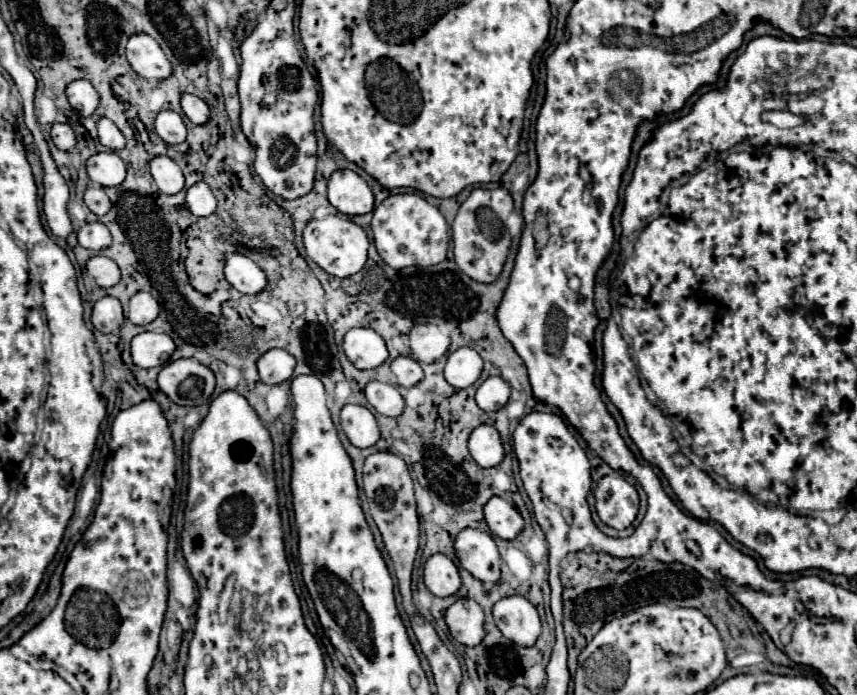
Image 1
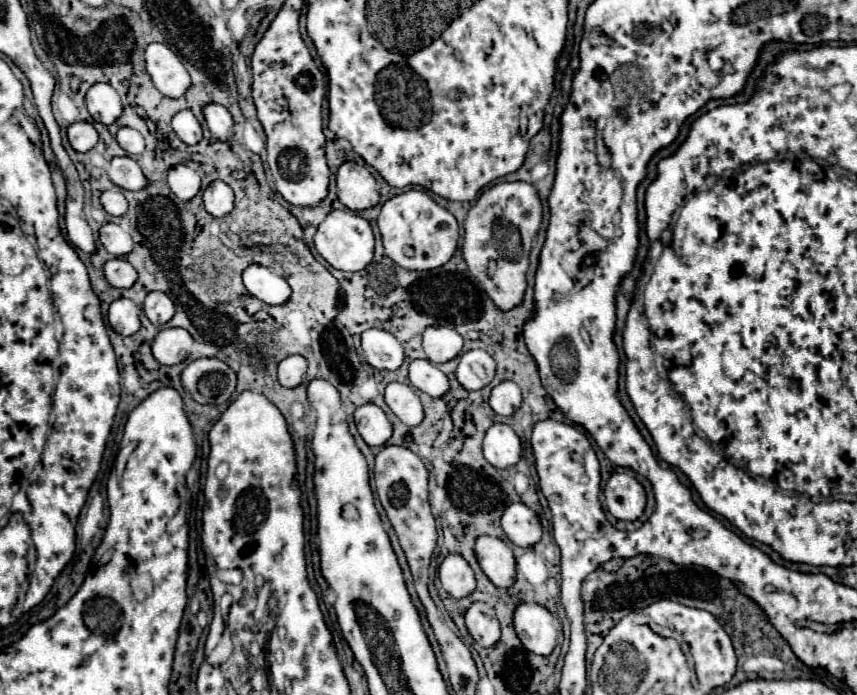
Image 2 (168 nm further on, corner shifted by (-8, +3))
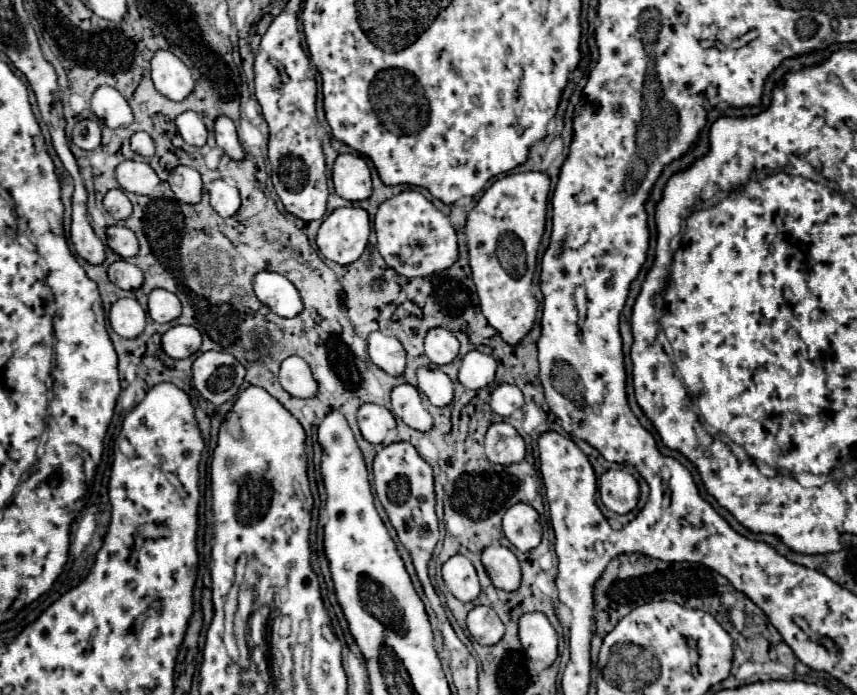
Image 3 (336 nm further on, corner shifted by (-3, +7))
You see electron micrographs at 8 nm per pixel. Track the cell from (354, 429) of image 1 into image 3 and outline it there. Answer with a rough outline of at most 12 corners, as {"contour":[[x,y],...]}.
{"contour":[[363,404],[357,420],[363,438],[383,444],[397,426],[395,416],[377,404]]}

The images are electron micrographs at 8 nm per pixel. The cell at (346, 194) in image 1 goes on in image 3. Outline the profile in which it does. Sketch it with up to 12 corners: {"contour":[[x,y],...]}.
{"contour":[[339,154],[335,192],[351,202],[371,196],[361,156]]}

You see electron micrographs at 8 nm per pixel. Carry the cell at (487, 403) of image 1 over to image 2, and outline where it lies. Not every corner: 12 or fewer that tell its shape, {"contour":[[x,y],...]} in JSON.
{"contour":[[516,382],[492,388],[490,406],[510,416],[520,408],[522,394]]}

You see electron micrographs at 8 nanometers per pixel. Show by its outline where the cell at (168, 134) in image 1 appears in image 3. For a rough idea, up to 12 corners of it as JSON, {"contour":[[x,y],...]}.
{"contour":[[195,112],[177,118],[187,144],[205,146],[207,128]]}

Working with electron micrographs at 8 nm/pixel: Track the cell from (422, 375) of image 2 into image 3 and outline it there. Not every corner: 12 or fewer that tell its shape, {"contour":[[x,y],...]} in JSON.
{"contour":[[419,368],[417,388],[435,406],[453,400],[453,382],[439,368]]}

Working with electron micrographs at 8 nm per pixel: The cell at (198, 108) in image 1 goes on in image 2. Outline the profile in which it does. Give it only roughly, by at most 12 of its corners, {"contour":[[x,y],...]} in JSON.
{"contour":[[210,102],[202,108],[214,138],[232,134],[232,116],[224,106]]}

